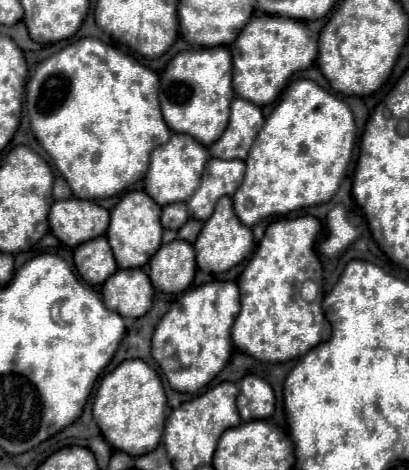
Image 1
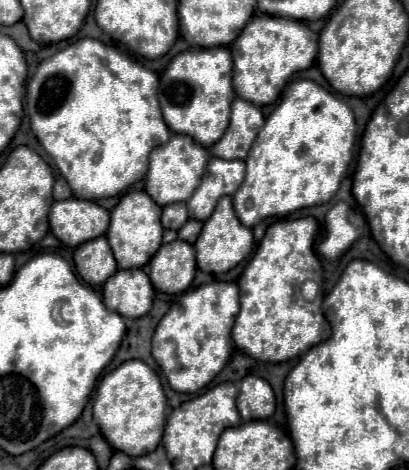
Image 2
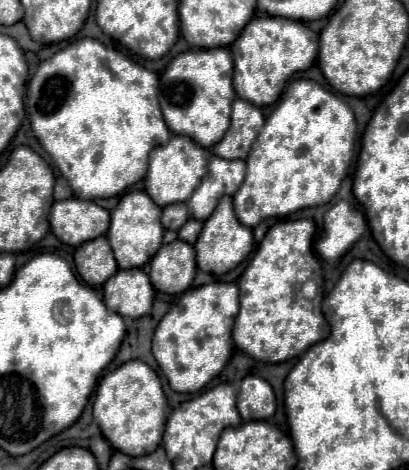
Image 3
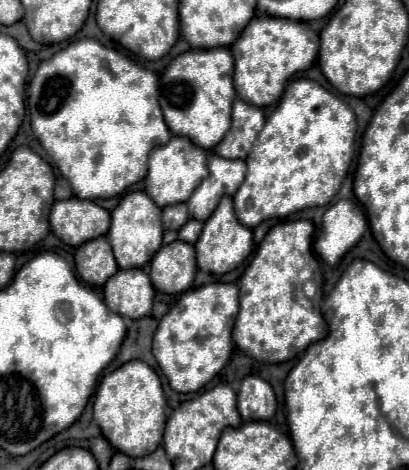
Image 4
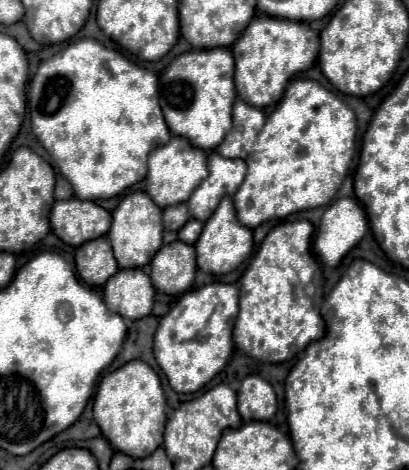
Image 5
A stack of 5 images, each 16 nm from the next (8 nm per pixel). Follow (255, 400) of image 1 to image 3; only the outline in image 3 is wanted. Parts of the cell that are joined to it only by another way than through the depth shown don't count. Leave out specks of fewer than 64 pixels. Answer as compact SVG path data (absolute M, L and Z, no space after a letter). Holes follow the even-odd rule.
M246 376L238 392L238 412L244 422L268 420L276 412L272 386L260 376Z

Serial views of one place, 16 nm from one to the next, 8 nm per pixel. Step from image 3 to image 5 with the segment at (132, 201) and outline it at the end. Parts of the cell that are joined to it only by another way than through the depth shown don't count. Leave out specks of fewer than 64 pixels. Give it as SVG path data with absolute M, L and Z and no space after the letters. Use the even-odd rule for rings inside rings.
M132 192L112 212L112 228L108 240L112 244L116 262L120 268L146 266L162 246L162 208L158 208L146 192Z

